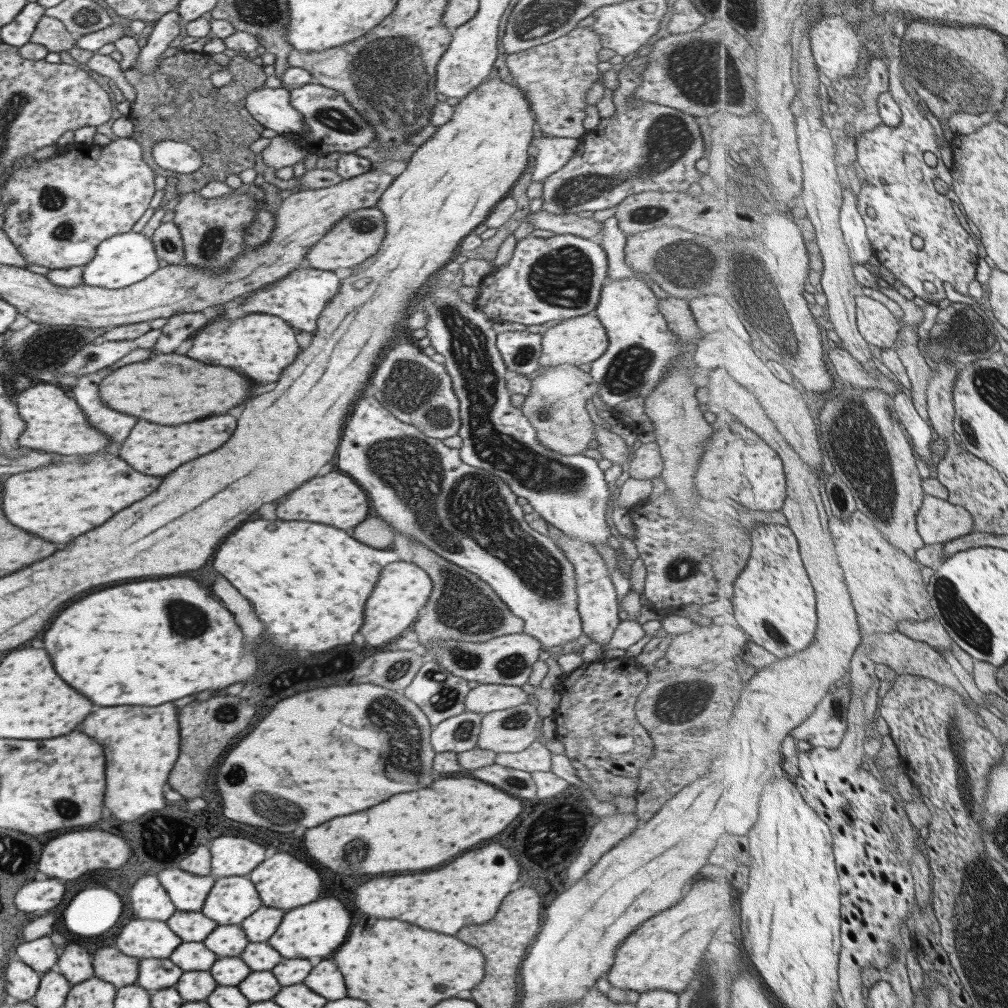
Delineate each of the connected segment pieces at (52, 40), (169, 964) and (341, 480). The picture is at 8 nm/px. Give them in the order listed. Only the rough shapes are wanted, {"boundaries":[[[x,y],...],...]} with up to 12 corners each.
{"boundaries":[[[43,15],[29,43],[68,52],[77,37]],[[169,959],[139,961],[137,983],[150,995],[175,987],[183,971]],[[330,472],[288,494],[281,520],[355,528],[368,498],[349,476]]]}

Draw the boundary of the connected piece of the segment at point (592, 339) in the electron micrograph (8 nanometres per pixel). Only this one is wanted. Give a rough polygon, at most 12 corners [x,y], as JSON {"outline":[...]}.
{"outline":[[594,313],[543,330],[539,366],[578,367],[609,343]]}

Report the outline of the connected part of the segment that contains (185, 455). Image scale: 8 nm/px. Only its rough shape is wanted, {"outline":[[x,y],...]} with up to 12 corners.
{"outline":[[234,416],[158,426],[140,420],[120,458],[164,476],[220,448]]}

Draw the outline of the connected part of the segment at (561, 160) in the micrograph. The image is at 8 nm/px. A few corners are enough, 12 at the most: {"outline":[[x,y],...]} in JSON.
{"outline":[[534,137],[532,181],[543,182],[576,154],[578,139]]}

